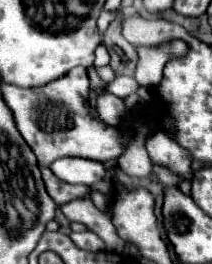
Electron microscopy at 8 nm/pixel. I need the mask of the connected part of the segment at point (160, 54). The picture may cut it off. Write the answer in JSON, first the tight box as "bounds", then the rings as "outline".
{"bounds":[135,39,189,89],"outline":[[[171,39],[163,41],[159,45],[139,45],[137,47],[137,69],[135,69],[135,79],[141,83],[145,89],[153,89],[161,81],[161,73],[165,63],[171,57],[183,57],[187,55],[189,45],[181,39]]]}

